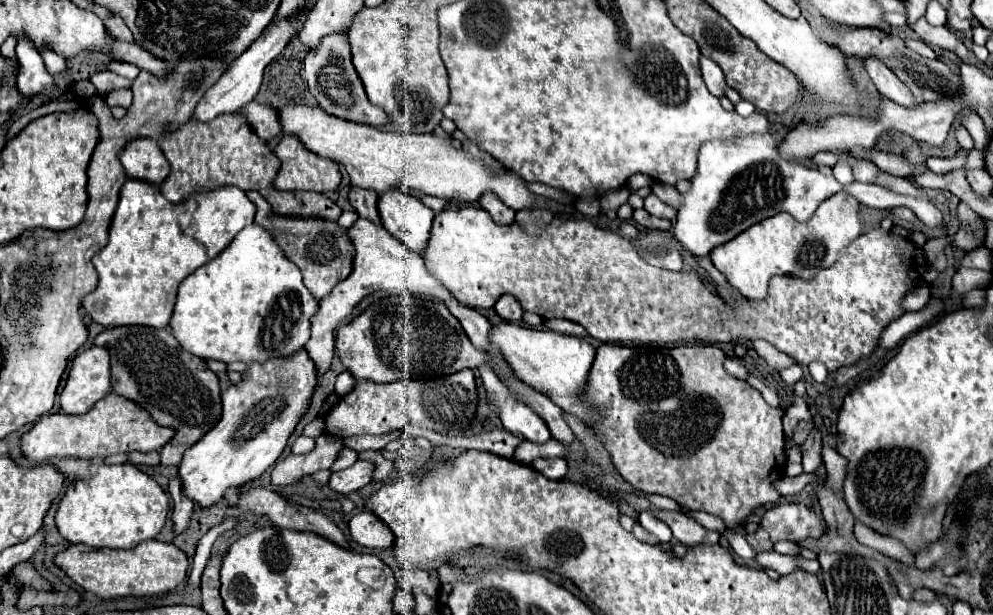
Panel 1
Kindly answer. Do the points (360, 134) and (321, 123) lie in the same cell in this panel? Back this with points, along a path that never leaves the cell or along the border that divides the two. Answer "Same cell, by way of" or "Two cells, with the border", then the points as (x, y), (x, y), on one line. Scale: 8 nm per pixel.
Same cell, by way of (341, 128)

